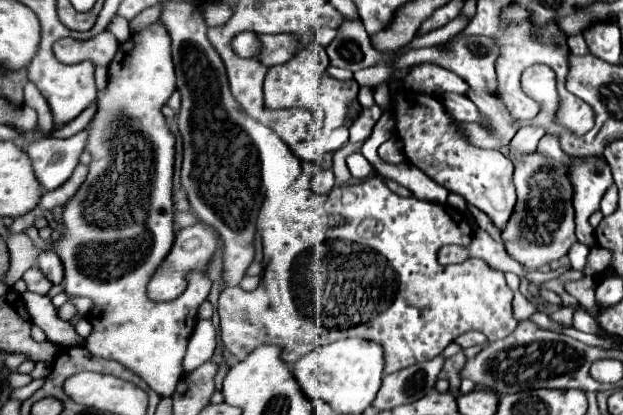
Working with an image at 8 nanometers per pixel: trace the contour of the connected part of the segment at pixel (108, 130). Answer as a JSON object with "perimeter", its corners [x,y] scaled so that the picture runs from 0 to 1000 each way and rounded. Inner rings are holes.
{"perimeter":[[[252,51],[191,108],[191,123],[175,157],[175,205],[159,224],[159,267],[143,296],[146,340],[140,340],[140,364],[149,378],[143,422],[120,475],[104,494],[104,566],[79,595],[95,605],[95,619],[104,639],[104,706],[111,716],[143,716],[152,725],[152,740],[140,764],[149,783],[149,798],[136,817],[136,836],[156,860],[191,870],[217,904],[230,908],[233,923],[258,957],[274,957],[287,908],[294,904],[294,860],[316,773],[316,745],[332,720],[339,696],[332,663],[307,658],[307,696],[300,696],[300,706],[281,725],[252,730],[233,706],[236,667],[249,658],[249,639],[262,629],[274,600],[274,581],[281,576],[274,484],[281,330],[274,325],[258,272],[258,258],[281,219],[281,171],[271,99],[274,94],[268,89],[268,75]]]}

